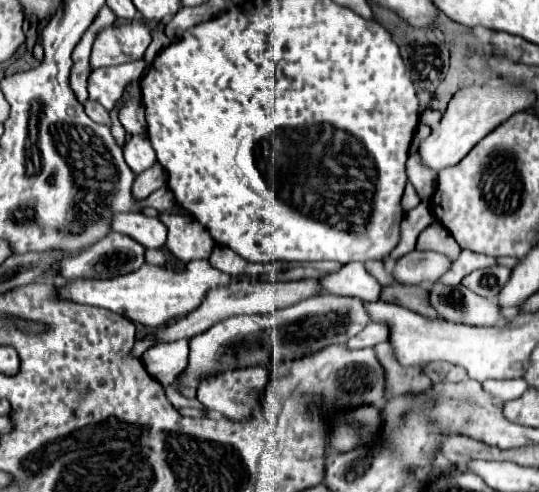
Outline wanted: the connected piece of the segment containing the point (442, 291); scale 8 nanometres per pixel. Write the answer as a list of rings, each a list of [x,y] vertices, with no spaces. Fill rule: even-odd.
[[[433,283],[429,289],[429,303],[439,317],[465,323],[465,325],[499,325],[501,311],[493,299],[479,297],[463,285],[443,285]]]

